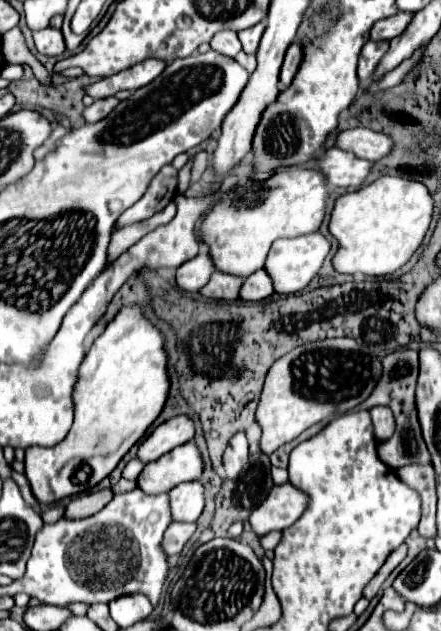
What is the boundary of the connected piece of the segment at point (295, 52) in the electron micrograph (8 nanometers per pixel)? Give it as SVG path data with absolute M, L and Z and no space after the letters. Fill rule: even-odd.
M293 42L285 54L285 62L283 62L283 68L281 68L281 84L283 86L289 86L301 66L301 60L303 60L303 44L301 42Z

